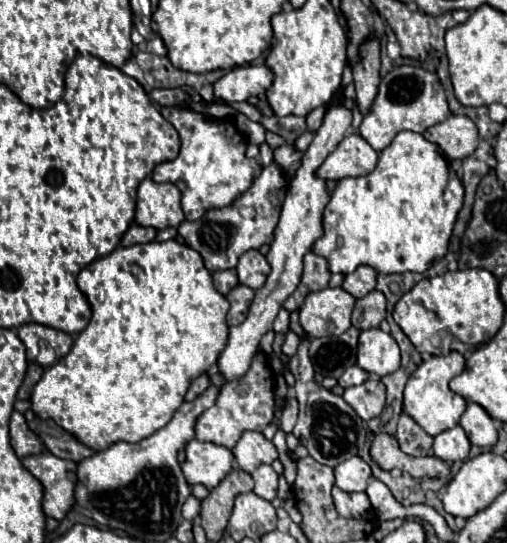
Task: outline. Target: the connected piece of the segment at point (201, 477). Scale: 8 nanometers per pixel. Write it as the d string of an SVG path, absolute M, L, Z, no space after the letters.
M191 439L185 447L185 461L181 471L189 485L205 485L207 489L217 487L223 477L233 469L233 453L221 445L201 443Z

